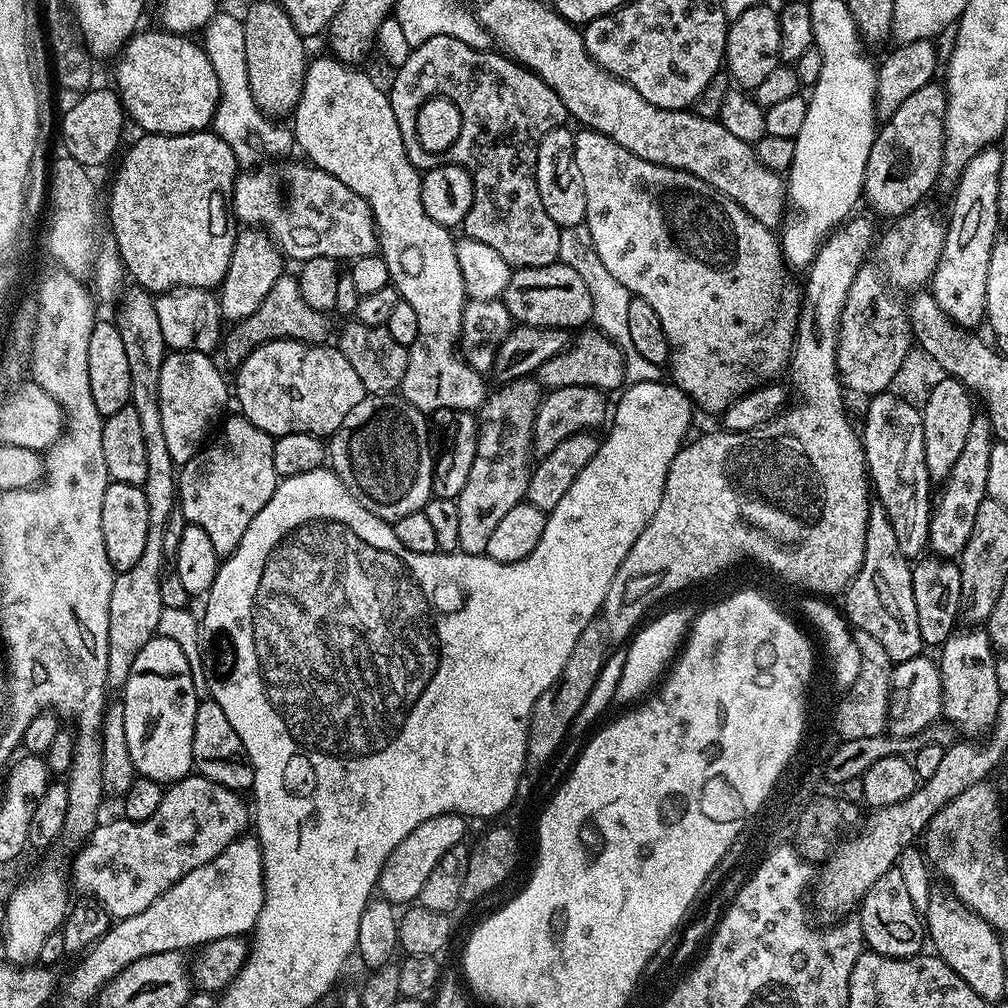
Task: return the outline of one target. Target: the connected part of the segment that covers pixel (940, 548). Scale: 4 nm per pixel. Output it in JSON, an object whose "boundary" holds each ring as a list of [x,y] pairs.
{"boundary":[[[973,422],[970,434],[966,434],[966,446],[962,446],[962,454],[958,454],[958,462],[950,470],[950,474],[942,481],[944,488],[940,497],[935,497],[928,518],[927,547],[932,548],[931,555],[936,558],[956,558],[963,552],[970,534],[974,530],[974,518],[978,518],[978,506],[988,495],[986,486],[986,470],[990,464],[990,450],[994,443],[994,431],[990,423]]]}

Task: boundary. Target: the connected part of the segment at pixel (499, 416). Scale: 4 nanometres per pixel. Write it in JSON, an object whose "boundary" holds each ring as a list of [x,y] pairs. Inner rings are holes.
{"boundary":[[[513,379],[509,388],[500,388],[489,395],[482,405],[480,441],[474,458],[474,466],[470,466],[470,478],[466,478],[466,487],[455,499],[458,506],[458,542],[459,551],[466,556],[483,556],[486,553],[486,542],[490,542],[490,534],[498,526],[498,521],[509,510],[514,510],[528,495],[528,478],[530,475],[530,457],[532,456],[532,431],[536,421],[536,411],[542,399],[542,388],[535,379]]]}

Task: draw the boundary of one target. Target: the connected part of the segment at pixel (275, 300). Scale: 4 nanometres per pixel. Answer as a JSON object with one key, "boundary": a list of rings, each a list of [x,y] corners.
{"boundary":[[[281,274],[274,282],[274,286],[270,286],[270,294],[266,294],[262,304],[249,317],[235,323],[230,328],[229,334],[227,331],[222,340],[224,356],[232,366],[239,366],[254,349],[270,340],[327,341],[330,334],[324,331],[325,320],[320,320],[323,314],[321,309],[310,306],[310,302],[306,302],[306,298],[300,293],[299,283],[293,277],[291,280],[288,274]]]}

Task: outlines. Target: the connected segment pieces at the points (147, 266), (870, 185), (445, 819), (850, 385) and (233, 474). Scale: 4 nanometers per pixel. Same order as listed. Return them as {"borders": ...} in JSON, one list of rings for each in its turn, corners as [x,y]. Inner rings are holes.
{"borders":[[[[201,130],[198,132],[182,132],[179,134],[144,134],[141,140],[129,150],[124,156],[124,161],[120,164],[120,173],[116,176],[116,181],[112,184],[112,197],[106,200],[106,216],[110,221],[111,234],[114,237],[115,246],[119,249],[119,257],[123,260],[123,265],[136,278],[141,289],[152,294],[162,294],[167,290],[175,289],[177,286],[191,288],[215,289],[224,281],[226,270],[230,266],[232,251],[236,245],[237,229],[232,229],[234,225],[234,213],[230,207],[232,199],[232,189],[236,187],[238,175],[238,163],[235,154],[220,136],[212,130]]],[[[933,82],[914,90],[898,110],[887,117],[888,125],[881,127],[876,135],[876,145],[868,159],[868,169],[864,176],[864,196],[876,208],[881,208],[891,218],[899,218],[925,199],[924,196],[942,176],[944,166],[944,131],[948,119],[948,93],[945,85]]],[[[442,812],[429,820],[421,820],[417,828],[412,828],[410,834],[404,836],[402,842],[396,845],[396,852],[390,854],[390,858],[382,870],[378,890],[383,899],[391,900],[397,906],[411,905],[419,897],[426,878],[430,878],[430,870],[434,870],[434,866],[438,866],[438,858],[442,858],[442,854],[446,854],[446,850],[450,850],[450,846],[461,843],[465,839],[464,835],[468,832],[467,823],[469,824],[469,821],[459,812]]],[[[844,308],[840,322],[837,368],[843,387],[849,393],[861,392],[864,398],[871,398],[891,389],[895,374],[908,352],[914,348],[914,339],[912,332],[872,332],[872,328],[864,328],[864,320],[868,320],[868,316],[860,316],[860,324],[856,324],[852,308]]],[[[242,414],[235,415],[219,425],[221,428],[220,433],[219,428],[215,433],[216,440],[215,436],[209,439],[195,456],[188,459],[178,476],[178,508],[179,511],[184,511],[183,519],[187,523],[202,526],[210,534],[210,540],[214,542],[214,548],[221,558],[231,556],[238,542],[242,542],[242,534],[250,530],[250,522],[258,518],[258,510],[262,510],[262,506],[270,502],[278,483],[274,470],[273,437],[254,426]]]]}

